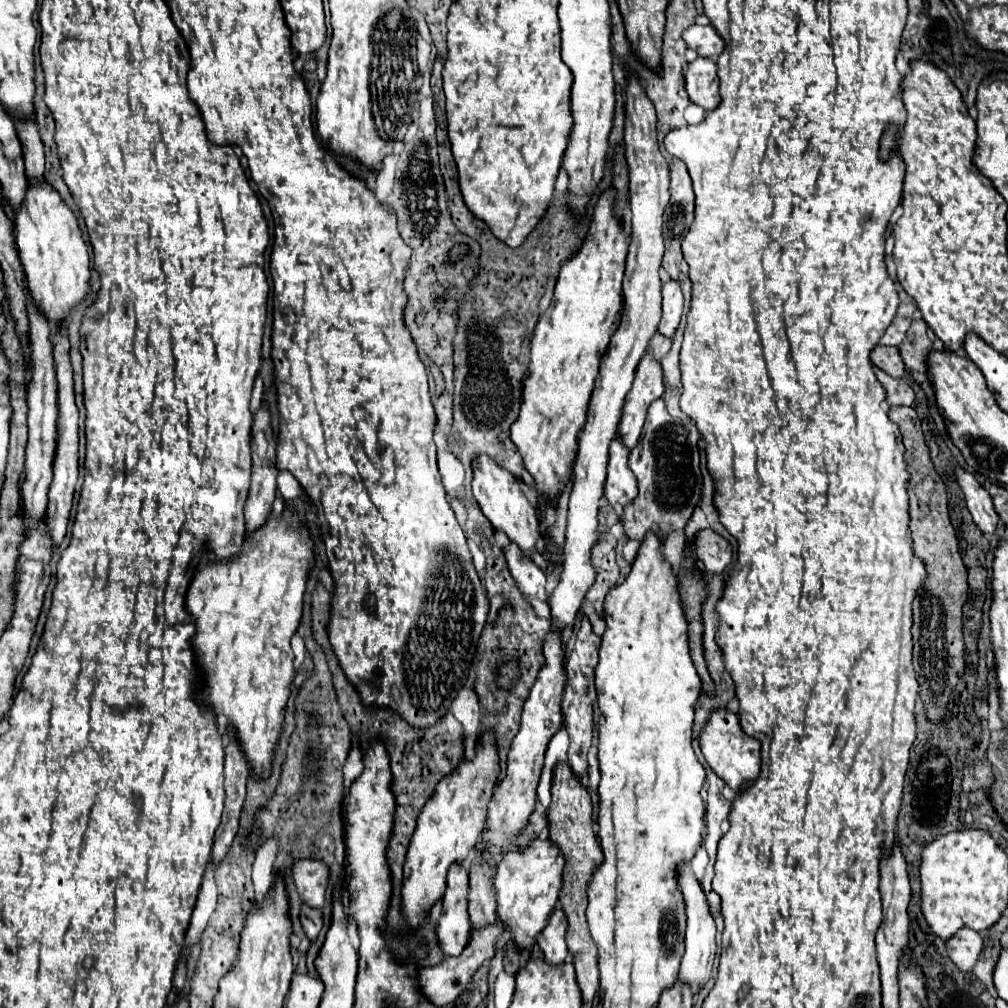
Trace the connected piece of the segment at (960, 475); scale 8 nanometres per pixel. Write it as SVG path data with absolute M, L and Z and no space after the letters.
M956 468L958 484L966 496L966 506L974 518L974 524L982 530L982 534L994 534L998 530L998 514L994 510L990 494L980 486L980 482L966 470Z

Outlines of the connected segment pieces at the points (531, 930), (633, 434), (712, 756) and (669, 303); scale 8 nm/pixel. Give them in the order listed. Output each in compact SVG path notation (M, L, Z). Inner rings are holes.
M534 838L526 848L516 848L504 854L496 868L494 886L498 900L498 918L512 932L512 942L522 950L532 950L536 936L548 924L552 910L558 902L562 882L564 856L550 838Z
M648 350L636 368L636 378L632 382L630 394L626 396L622 420L618 426L618 434L622 436L628 448L636 446L650 402L664 394L664 370L654 354Z
M716 710L702 730L702 752L708 766L718 778L724 780L734 792L740 792L746 784L756 782L760 774L760 742L744 734L738 716L728 710Z
M672 278L664 280L664 284L662 284L662 318L658 324L658 332L672 338L680 324L682 308L684 308L684 296L682 296L680 284Z

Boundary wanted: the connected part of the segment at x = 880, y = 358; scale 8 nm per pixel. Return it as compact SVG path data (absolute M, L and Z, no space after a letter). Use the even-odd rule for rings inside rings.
M878 344L878 346L872 350L870 360L872 360L878 368L882 368L886 374L890 374L890 376L900 378L900 376L906 374L906 372L904 372L902 356L900 356L900 352L898 352L896 346L882 346L882 344Z

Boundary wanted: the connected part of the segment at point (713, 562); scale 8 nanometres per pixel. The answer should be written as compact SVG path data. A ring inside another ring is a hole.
M706 528L696 534L696 554L702 560L706 572L722 574L732 562L732 546L726 538Z

